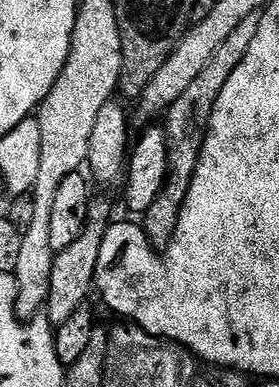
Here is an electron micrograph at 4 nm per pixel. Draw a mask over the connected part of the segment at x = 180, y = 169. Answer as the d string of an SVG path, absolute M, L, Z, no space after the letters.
M254 16L244 18L244 22L240 22L240 26L236 26L236 30L232 30L232 34L228 34L224 46L220 46L220 50L216 50L216 54L212 54L208 66L204 66L204 70L200 70L200 75L188 85L188 90L184 90L184 94L180 94L180 98L176 98L176 102L172 102L172 106L164 114L166 149L168 150L166 181L156 202L152 202L152 206L148 206L148 210L140 220L141 227L150 238L150 243L155 246L169 244L170 238L176 230L180 210L184 206L184 198L188 198L188 186L192 186L192 178L196 174L196 166L200 162L202 140L206 136L206 127L210 121L212 106L216 104L220 90L224 90L224 82L228 82L228 78L232 78L232 70L236 70L236 66L240 66L248 46L252 46L252 38L257 29L258 22Z

